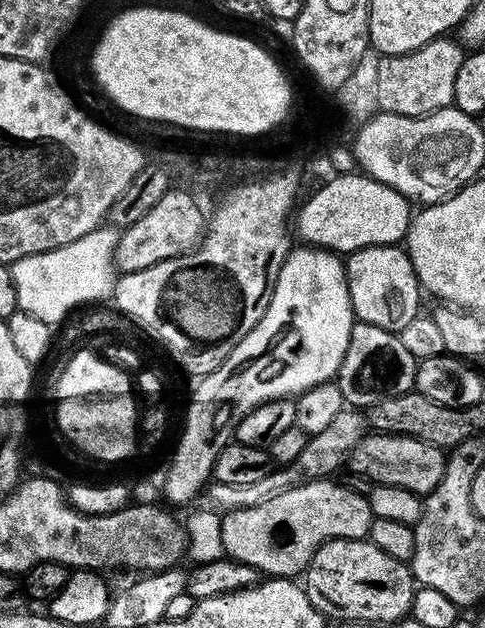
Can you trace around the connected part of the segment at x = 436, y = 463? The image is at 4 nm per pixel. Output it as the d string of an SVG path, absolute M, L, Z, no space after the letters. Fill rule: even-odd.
M378 431L368 432L353 447L349 458L349 466L359 477L368 477L371 483L378 485L392 485L397 488L405 488L420 495L426 495L441 483L441 475L447 466L447 458L444 450L439 450L438 444L422 441L416 437L402 437L399 433L380 433Z

